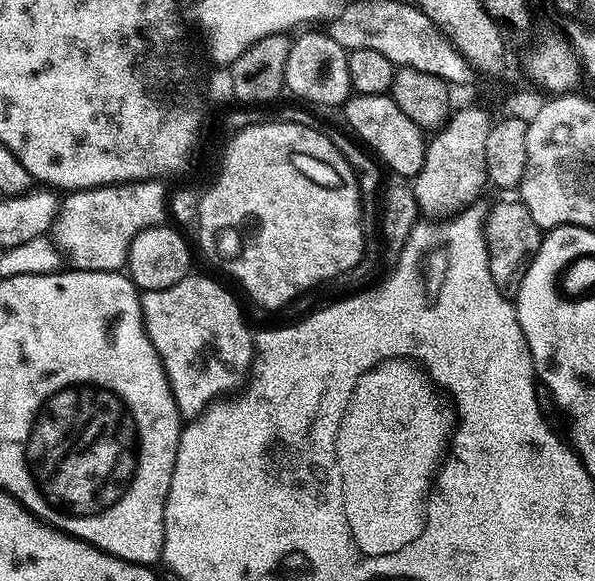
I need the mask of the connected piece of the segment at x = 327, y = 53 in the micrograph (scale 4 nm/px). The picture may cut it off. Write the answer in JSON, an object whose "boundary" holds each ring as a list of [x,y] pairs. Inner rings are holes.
{"boundary":[[[327,31],[321,33],[300,32],[289,47],[289,59],[285,63],[285,89],[289,94],[315,105],[342,106],[353,90],[349,79],[348,50],[341,47]]]}

